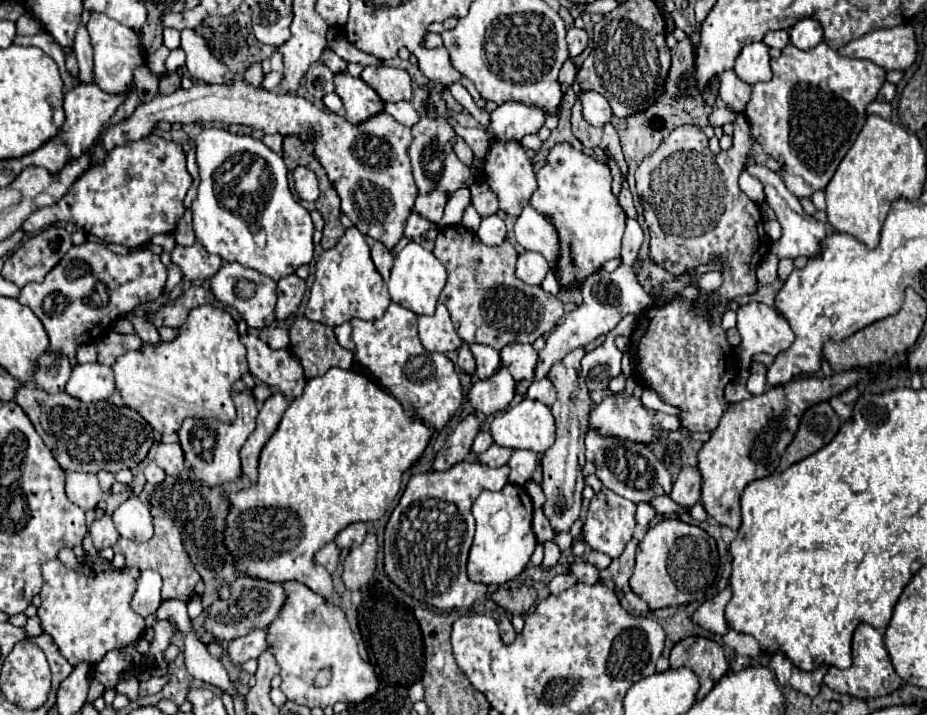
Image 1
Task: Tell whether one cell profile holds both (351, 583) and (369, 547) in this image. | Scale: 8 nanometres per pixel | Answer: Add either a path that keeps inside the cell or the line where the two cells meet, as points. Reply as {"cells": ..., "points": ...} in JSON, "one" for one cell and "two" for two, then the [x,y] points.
{"cells":"one","points":[[365,566]]}

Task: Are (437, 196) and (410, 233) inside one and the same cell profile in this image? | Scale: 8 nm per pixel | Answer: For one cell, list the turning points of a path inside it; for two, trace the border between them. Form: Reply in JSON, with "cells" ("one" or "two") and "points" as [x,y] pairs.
{"cells":"two","points":[[412,212],[420,215],[421,218],[427,219],[430,223],[437,224]]}

